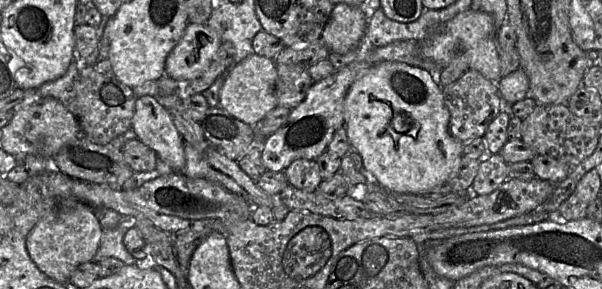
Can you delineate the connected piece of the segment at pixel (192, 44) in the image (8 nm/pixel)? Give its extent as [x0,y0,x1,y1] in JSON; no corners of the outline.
[165,23,221,81]

